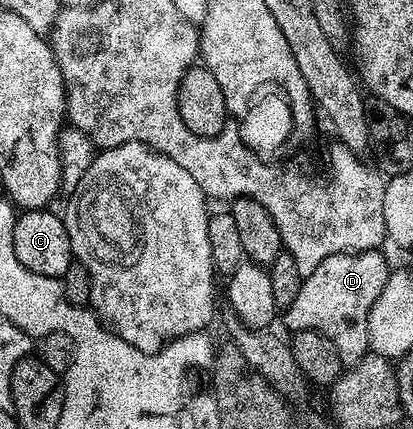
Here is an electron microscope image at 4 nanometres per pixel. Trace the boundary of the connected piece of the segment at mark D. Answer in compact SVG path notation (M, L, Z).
M359 250L355 254L338 254L337 256L325 256L313 272L306 275L300 284L300 291L294 297L293 304L284 309L281 314L281 322L288 326L288 331L312 330L337 348L337 356L343 361L344 367L355 366L369 353L367 344L367 317L381 292L385 288L385 280L389 273L387 258L379 250Z

